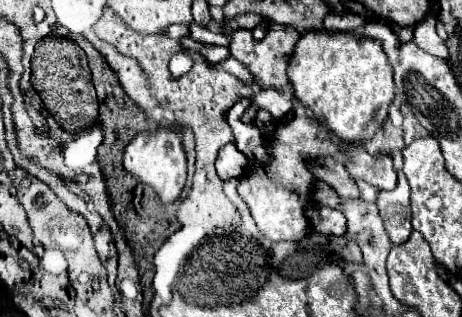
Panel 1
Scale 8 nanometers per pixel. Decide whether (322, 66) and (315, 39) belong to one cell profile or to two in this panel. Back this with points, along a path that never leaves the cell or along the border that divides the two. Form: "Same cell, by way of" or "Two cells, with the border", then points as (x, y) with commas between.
Same cell, by way of (321, 66)

